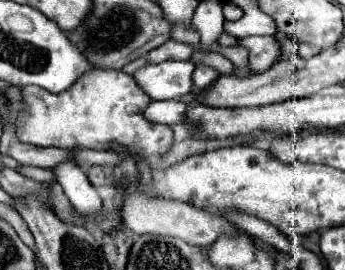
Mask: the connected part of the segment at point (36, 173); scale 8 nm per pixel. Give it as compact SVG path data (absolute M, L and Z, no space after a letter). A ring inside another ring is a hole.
M18 166L16 168L22 176L28 176L32 180L40 180L40 182L54 182L54 174L52 170L44 170L44 168L34 168L34 166Z

